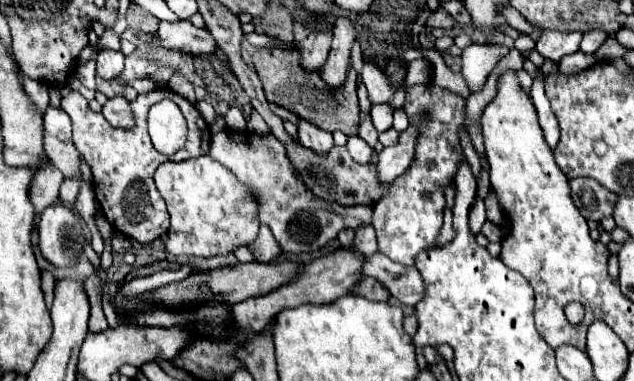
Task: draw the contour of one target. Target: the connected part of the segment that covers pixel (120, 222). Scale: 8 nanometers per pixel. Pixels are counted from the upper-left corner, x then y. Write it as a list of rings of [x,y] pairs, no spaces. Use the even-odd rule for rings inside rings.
[[[71,90],[69,96],[61,98],[61,108],[71,116],[73,120],[73,144],[77,146],[77,150],[81,152],[81,156],[85,158],[87,166],[91,168],[91,176],[93,176],[93,184],[95,184],[95,196],[99,200],[99,206],[105,212],[105,218],[109,220],[109,224],[119,230],[121,234],[141,242],[141,244],[149,244],[155,238],[161,238],[167,228],[169,228],[169,214],[165,208],[165,202],[161,200],[161,194],[155,188],[153,182],[153,172],[159,164],[163,164],[165,160],[189,160],[201,154],[209,152],[209,126],[205,124],[205,120],[201,118],[201,114],[197,112],[195,106],[191,106],[181,94],[173,92],[173,90],[155,90],[151,94],[145,96],[137,96],[137,100],[131,102],[133,106],[133,114],[135,114],[135,128],[133,130],[123,130],[123,128],[113,128],[103,114],[97,114],[93,110],[89,110],[87,100]],[[163,98],[173,100],[181,112],[185,114],[187,126],[189,126],[189,136],[187,142],[183,146],[183,150],[175,152],[173,156],[163,156],[159,154],[147,134],[147,112],[151,108],[151,104],[161,102]]]

